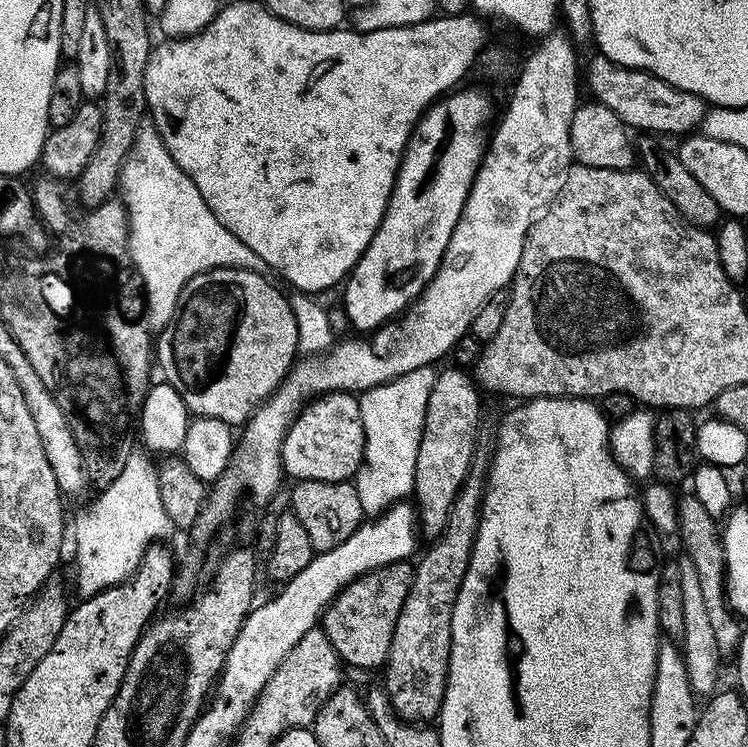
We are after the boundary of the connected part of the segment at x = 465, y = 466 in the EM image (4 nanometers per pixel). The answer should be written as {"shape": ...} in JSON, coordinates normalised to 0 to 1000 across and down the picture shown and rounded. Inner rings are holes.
{"shape":[[[599,493],[595,498],[591,495],[583,498],[583,510],[579,514],[579,519],[574,525],[574,535],[570,538],[568,554],[567,554],[567,574],[563,577],[563,592],[559,597],[557,610],[557,627],[553,629],[553,668],[556,667],[559,676],[559,701],[572,720],[583,720],[592,714],[594,708],[599,705],[599,689],[604,687],[604,676],[610,673],[611,664],[615,663],[615,655],[620,652],[620,643],[626,639],[626,631],[631,627],[631,617],[638,609],[639,601],[636,601],[636,566],[642,562],[642,530],[638,515],[634,513],[632,505],[626,503],[620,498],[608,498],[607,494]]]}

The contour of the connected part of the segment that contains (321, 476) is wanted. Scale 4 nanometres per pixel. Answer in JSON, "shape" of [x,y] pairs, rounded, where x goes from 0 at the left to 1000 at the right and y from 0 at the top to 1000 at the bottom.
{"shape":[[[434,534],[434,541],[408,539],[381,581],[376,618],[378,631],[386,639],[390,636],[392,644],[429,643],[437,648],[453,648],[476,632],[487,613],[484,568],[475,556],[464,557],[444,535]]]}

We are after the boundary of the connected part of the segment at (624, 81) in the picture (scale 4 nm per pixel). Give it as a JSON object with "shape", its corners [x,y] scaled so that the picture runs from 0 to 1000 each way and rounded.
{"shape":[[[803,75],[794,78],[786,94],[790,127],[824,150],[841,173],[898,177],[914,182],[940,165],[947,139],[936,129],[901,118],[870,96],[832,90]]]}

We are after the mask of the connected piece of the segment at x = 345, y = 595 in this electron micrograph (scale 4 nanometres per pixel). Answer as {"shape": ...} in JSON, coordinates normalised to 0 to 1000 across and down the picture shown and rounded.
{"shape":[[[513,759],[477,772],[476,776],[461,783],[433,815],[430,845],[436,857],[444,862],[445,870],[461,890],[465,888],[471,894],[504,893],[503,896],[507,896],[517,885],[527,838],[537,807],[536,794],[529,794],[529,787],[524,783],[524,766],[523,759]]]}

